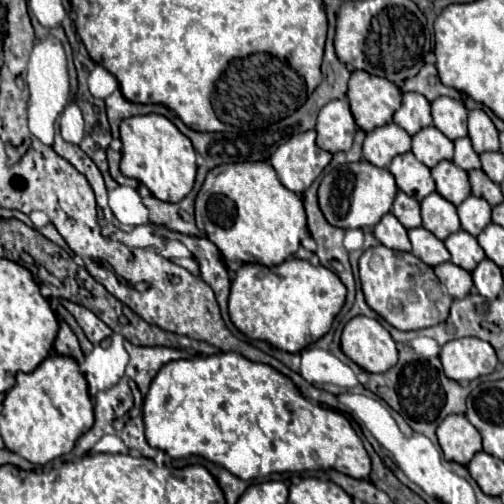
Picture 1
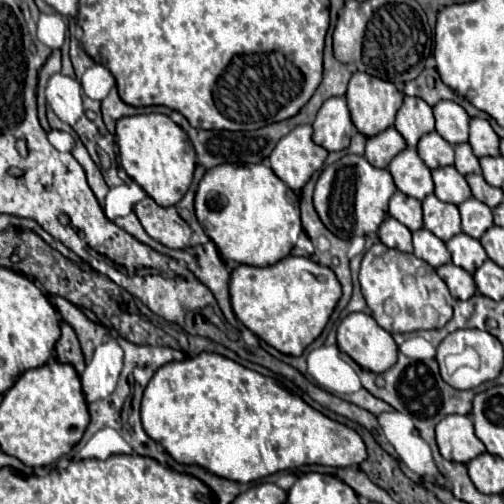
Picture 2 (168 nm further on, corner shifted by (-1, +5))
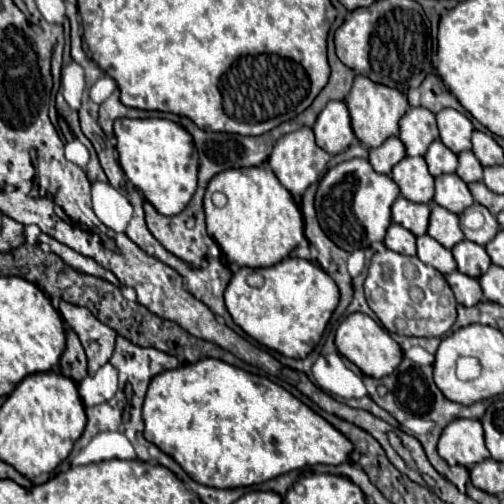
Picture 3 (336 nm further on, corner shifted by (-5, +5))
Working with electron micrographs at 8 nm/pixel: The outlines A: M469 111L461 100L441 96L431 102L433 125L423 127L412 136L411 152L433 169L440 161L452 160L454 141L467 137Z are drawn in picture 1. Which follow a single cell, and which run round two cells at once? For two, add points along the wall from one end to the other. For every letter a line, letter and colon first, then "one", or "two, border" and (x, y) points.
A: two, border (433, 126), (436, 126), (453, 142)

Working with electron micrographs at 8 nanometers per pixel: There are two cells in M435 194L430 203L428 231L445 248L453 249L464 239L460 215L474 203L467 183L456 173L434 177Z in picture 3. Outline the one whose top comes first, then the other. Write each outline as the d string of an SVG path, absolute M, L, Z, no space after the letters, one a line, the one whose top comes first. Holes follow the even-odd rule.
M456 173L434 177L435 194L433 201L454 214L461 215L465 208L474 203L467 183Z
M436 202L430 203L430 217L428 231L432 238L441 243L445 248L453 249L455 244L464 239L460 225L460 215L454 214L447 208L439 206Z

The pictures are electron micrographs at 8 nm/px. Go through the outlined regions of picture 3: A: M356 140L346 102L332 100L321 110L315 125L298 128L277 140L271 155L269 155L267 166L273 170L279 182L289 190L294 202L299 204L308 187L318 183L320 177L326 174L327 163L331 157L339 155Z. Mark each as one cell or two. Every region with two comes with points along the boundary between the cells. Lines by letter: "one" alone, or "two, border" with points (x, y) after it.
A: two, border (312, 127), (315, 142), (332, 155)

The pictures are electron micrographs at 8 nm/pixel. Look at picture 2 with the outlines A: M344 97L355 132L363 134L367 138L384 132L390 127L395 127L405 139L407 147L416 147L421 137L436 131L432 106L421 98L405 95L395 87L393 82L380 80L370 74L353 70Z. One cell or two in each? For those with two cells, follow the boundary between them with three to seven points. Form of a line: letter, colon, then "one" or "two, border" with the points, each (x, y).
A: two, border (405, 95), (402, 99), (402, 104), (396, 112), (393, 122), (394, 126)

